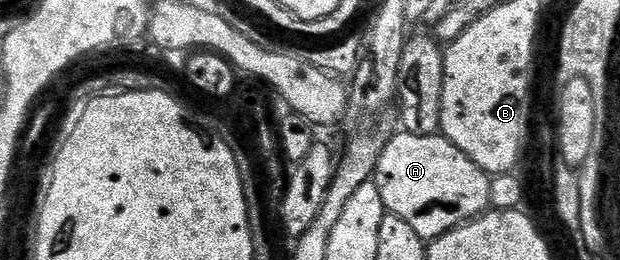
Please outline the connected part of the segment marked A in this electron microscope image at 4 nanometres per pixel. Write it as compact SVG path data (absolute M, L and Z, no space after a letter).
M405 130L394 135L380 154L372 181L380 190L387 213L404 218L427 242L483 215L491 207L490 182L485 170L445 136L421 136Z

